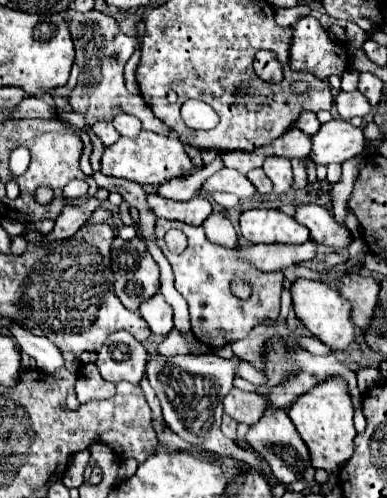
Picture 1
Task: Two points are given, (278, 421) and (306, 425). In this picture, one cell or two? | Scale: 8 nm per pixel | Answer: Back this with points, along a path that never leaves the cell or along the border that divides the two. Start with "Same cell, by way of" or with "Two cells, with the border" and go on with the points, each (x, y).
Two cells, with the border (288, 411), (291, 422), (293, 422), (297, 432), (299, 432), (303, 442), (305, 442), (309, 449), (311, 464), (316, 469)

